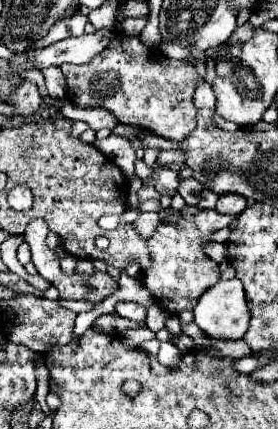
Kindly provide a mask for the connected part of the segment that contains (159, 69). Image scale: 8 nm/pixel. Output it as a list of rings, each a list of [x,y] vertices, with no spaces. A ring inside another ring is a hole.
[[[117,35],[111,47],[85,65],[61,65],[67,79],[67,99],[81,107],[103,107],[123,125],[149,129],[179,141],[195,129],[193,93],[203,79],[191,61],[173,61],[147,47],[139,37]]]

